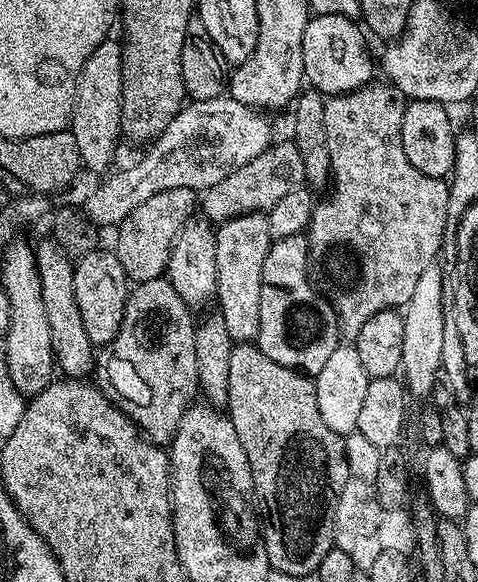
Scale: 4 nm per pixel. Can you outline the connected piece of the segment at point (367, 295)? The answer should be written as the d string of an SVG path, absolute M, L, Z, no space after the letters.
M387 80L372 81L362 86L360 90L350 90L348 94L330 95L324 104L324 128L325 136L328 137L329 156L331 157L332 186L331 204L327 210L328 214L316 212L311 216L311 222L306 233L308 242L308 259L312 262L320 262L323 265L323 274L328 278L327 286L331 289L329 293L329 305L337 315L337 321L342 337L353 340L357 332L361 332L361 324L369 320L382 310L393 310L407 305L409 296L413 296L413 288L421 277L421 272L429 268L436 261L439 249L443 246L443 229L449 225L447 209L449 208L449 185L444 179L425 176L425 172L417 172L413 164L409 164L409 156L405 156L405 148L401 144L401 119L405 116L405 108L409 99L403 95L395 85Z

